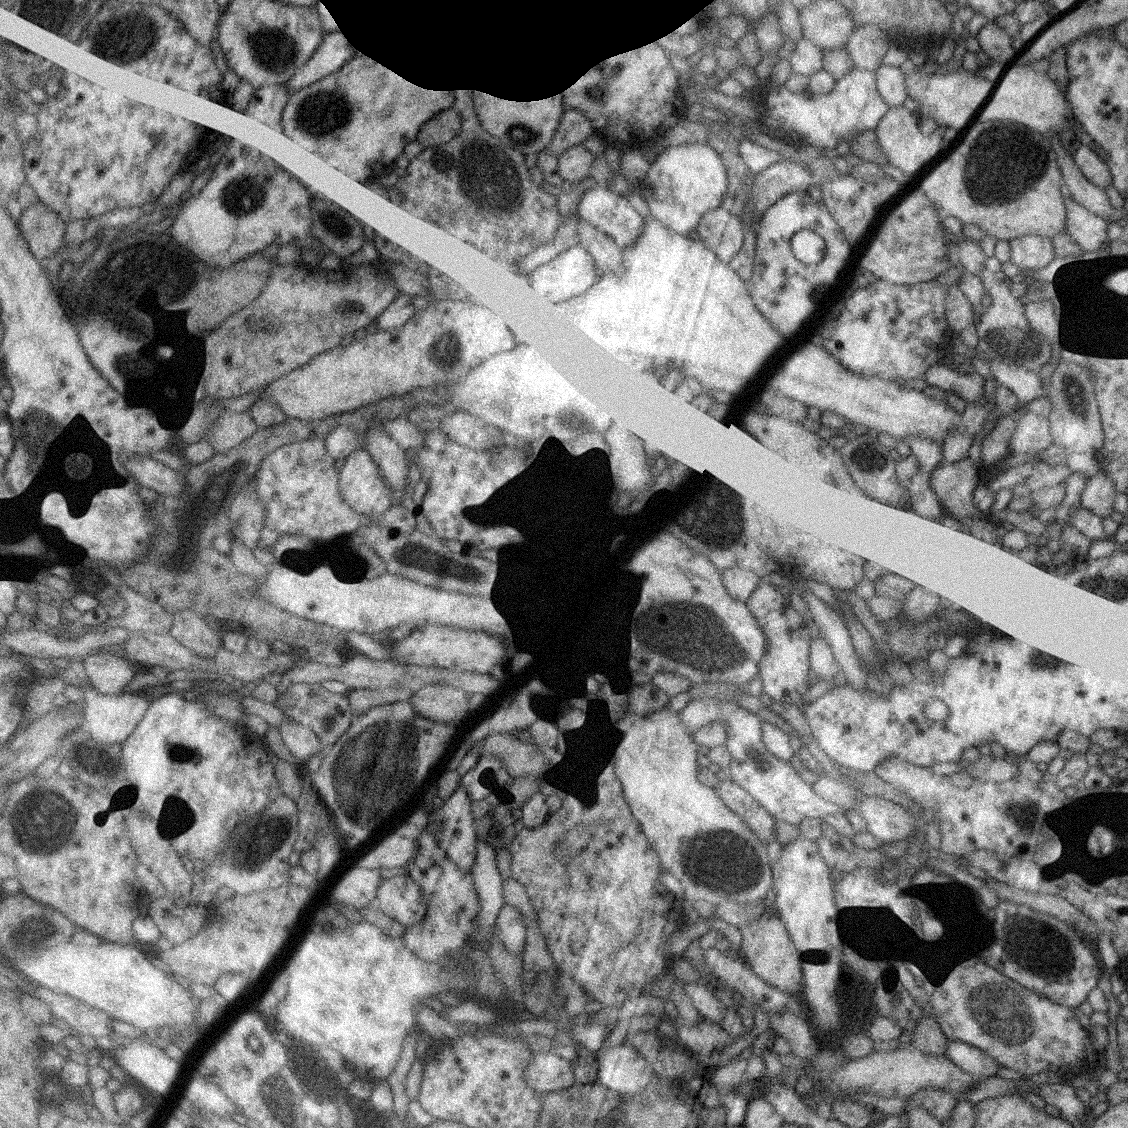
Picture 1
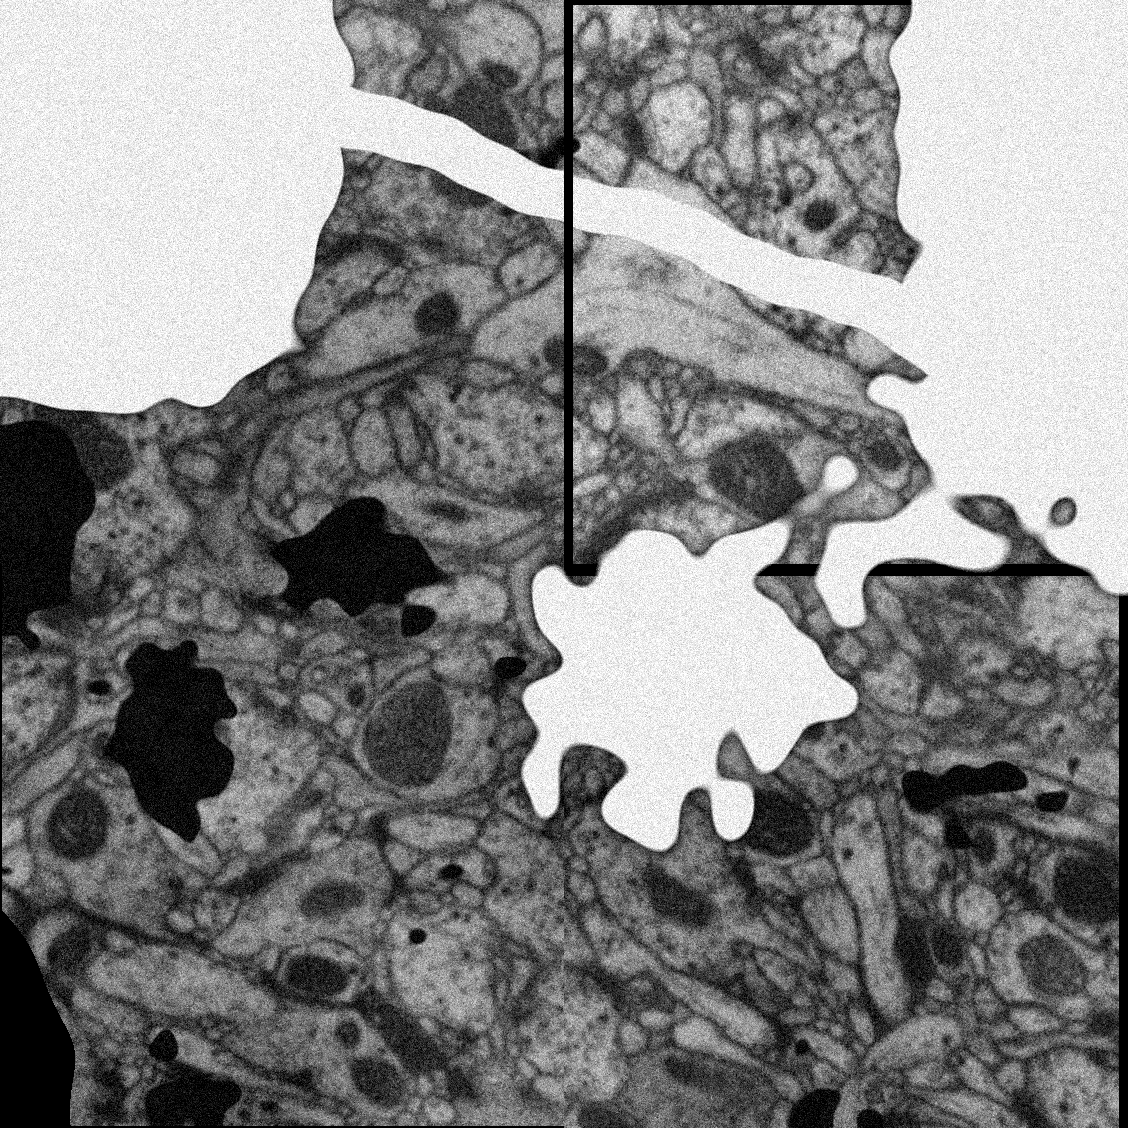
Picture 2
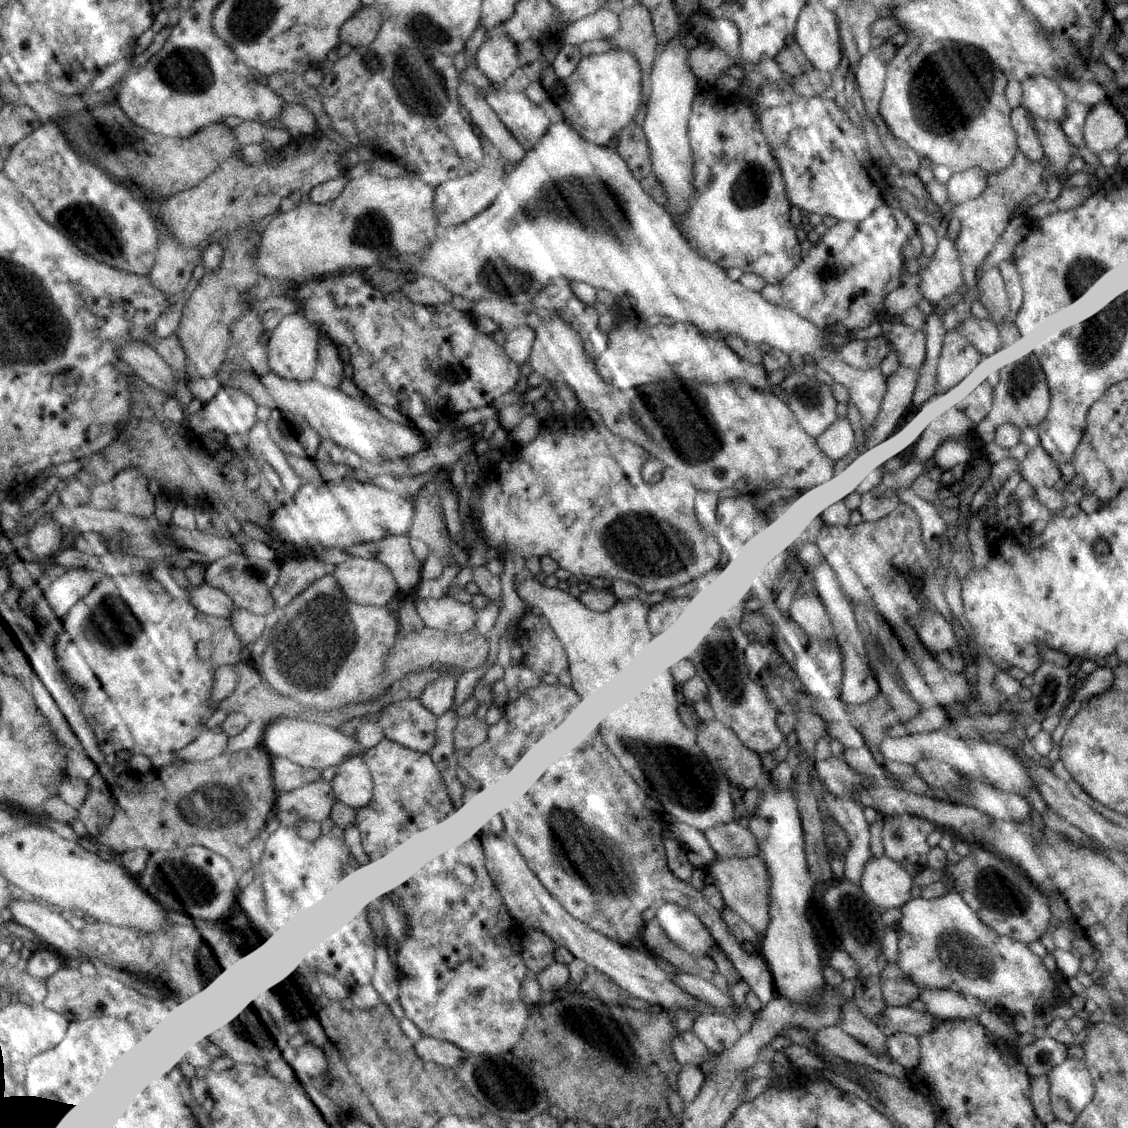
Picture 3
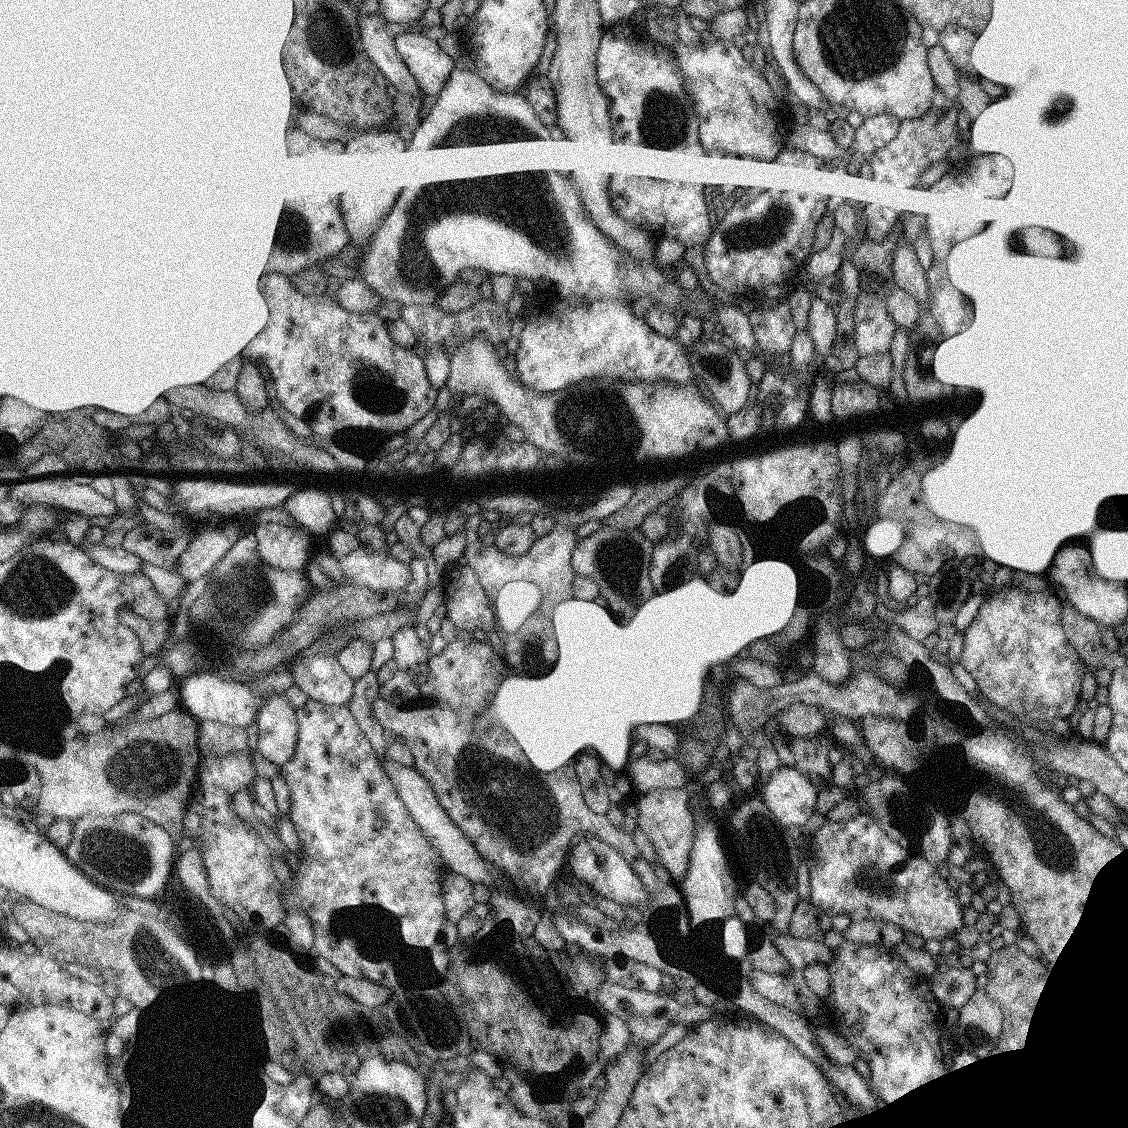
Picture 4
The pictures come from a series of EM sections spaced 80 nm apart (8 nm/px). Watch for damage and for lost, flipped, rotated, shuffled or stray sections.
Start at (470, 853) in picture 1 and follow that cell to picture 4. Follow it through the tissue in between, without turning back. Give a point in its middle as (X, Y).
(324, 679)

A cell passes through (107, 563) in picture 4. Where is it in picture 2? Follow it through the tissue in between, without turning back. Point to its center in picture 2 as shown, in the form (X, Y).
(322, 710)

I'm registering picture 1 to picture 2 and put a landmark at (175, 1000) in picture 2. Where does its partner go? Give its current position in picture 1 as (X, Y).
(134, 1006)

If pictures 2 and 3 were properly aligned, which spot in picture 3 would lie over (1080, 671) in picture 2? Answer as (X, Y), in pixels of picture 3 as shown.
(1008, 672)

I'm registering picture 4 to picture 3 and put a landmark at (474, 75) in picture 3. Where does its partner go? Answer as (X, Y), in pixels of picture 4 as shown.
(380, 25)

